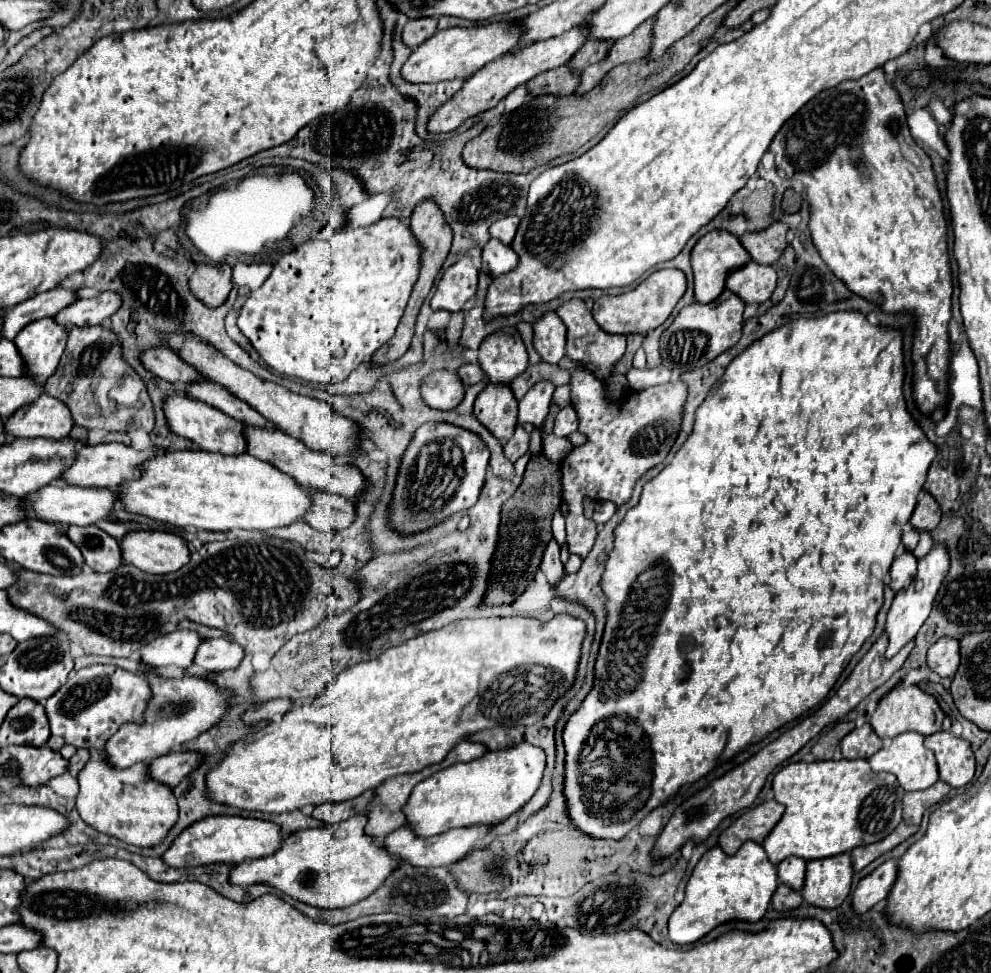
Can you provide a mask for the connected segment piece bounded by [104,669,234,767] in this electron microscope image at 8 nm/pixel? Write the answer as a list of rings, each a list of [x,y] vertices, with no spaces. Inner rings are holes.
[[[150,669],[144,679],[152,689],[152,697],[148,699],[144,709],[144,723],[124,723],[104,747],[108,761],[112,761],[112,765],[116,767],[128,767],[138,761],[152,761],[160,755],[178,751],[180,745],[196,739],[216,723],[220,723],[228,715],[230,701],[234,699],[232,691],[228,691],[226,687],[218,687],[216,683],[202,677],[184,675],[178,679],[170,679],[160,675],[156,669]]]

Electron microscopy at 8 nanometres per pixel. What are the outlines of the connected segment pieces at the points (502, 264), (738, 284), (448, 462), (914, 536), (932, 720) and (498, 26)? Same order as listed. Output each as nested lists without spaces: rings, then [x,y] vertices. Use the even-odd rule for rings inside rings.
[[[490,239],[486,243],[482,259],[484,259],[484,263],[486,263],[492,277],[498,277],[500,273],[512,271],[518,263],[518,255],[512,251],[512,247],[500,243],[498,239]]]
[[[746,263],[726,279],[726,289],[736,293],[744,303],[764,303],[776,287],[776,271],[772,265]]]
[[[424,423],[404,453],[398,483],[392,501],[392,527],[402,533],[414,533],[438,525],[456,511],[476,503],[490,451],[478,433],[466,431],[452,423]]]
[[[906,523],[906,525],[904,525],[902,543],[904,543],[904,547],[908,547],[908,551],[912,551],[912,549],[916,547],[916,543],[918,543],[918,531],[916,531],[910,523]]]
[[[916,685],[892,689],[884,699],[880,699],[876,711],[870,717],[870,725],[880,739],[884,739],[884,737],[892,739],[892,737],[906,733],[906,731],[916,731],[920,735],[932,735],[932,733],[940,731],[938,725],[940,725],[940,719],[944,719],[944,717],[936,715],[936,705],[938,705],[938,699],[934,695],[924,693]]]
[[[496,21],[486,25],[450,27],[438,31],[412,51],[402,67],[402,77],[412,83],[438,83],[456,77],[472,77],[488,61],[512,51],[520,43],[524,31],[526,29],[520,25],[520,21]]]

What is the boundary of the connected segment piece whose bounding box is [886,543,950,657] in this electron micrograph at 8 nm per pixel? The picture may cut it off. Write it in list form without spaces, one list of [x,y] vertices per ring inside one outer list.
[[[934,543],[932,549],[922,559],[918,559],[916,579],[894,597],[894,603],[892,603],[890,613],[888,613],[888,621],[886,621],[886,633],[888,633],[886,657],[894,657],[910,639],[916,637],[916,633],[920,631],[924,619],[932,611],[932,603],[936,599],[936,593],[938,593],[944,577],[948,575],[948,567],[950,567],[950,551],[948,551],[948,547],[944,547],[944,543]]]

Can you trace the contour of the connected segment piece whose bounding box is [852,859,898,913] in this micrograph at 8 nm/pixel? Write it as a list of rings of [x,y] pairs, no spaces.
[[[888,859],[880,867],[876,867],[870,875],[866,875],[858,883],[852,897],[856,913],[866,913],[868,909],[876,907],[876,903],[886,901],[896,877],[898,877],[898,859]]]

